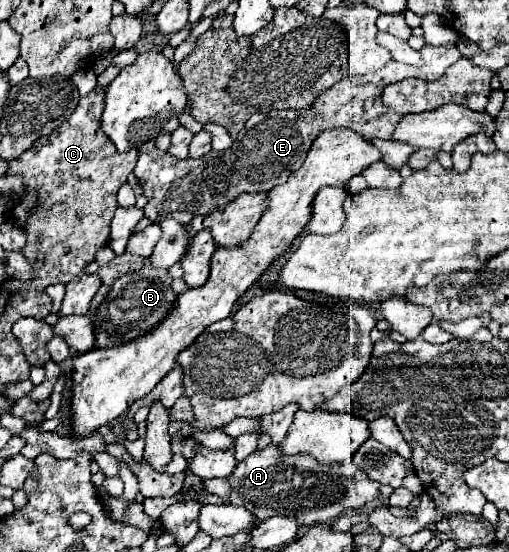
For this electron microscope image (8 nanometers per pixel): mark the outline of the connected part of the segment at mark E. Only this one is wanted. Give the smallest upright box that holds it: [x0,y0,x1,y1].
[135,45,459,225]

